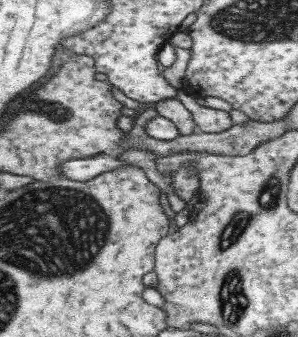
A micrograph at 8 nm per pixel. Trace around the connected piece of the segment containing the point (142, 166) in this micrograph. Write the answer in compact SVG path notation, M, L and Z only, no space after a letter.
M127 148L116 155L117 160L133 167L142 176L153 182L157 189L165 193L166 200L174 213L184 208L184 201L174 194L171 187L172 175L161 175L155 165L156 156L146 149Z

